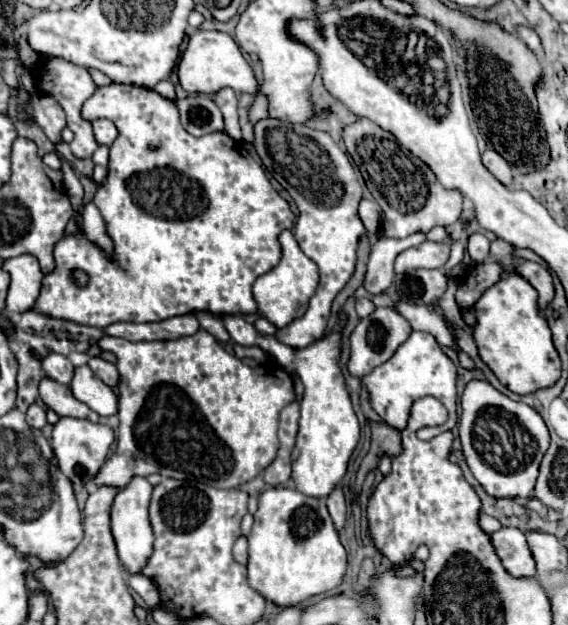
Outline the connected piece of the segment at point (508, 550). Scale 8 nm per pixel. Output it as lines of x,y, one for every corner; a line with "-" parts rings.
503,527
497,533
491,533
493,547
503,561
503,567
513,577
535,577
535,561
527,547
525,535
515,527

